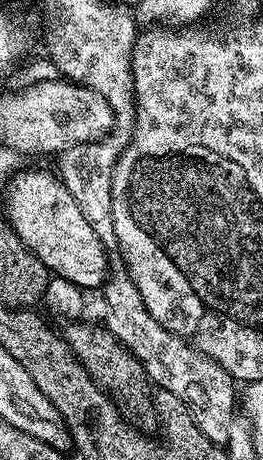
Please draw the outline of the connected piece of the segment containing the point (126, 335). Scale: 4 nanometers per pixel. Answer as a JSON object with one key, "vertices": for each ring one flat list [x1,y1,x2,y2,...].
{"vertices":[[114,132,97,142,69,146,56,158,57,175,68,188,68,192,72,192,72,200,76,200,84,220,88,220,92,232,96,232,96,237,106,250,109,277,104,283,104,325,133,352,136,360,140,360,140,364,146,369,147,378,157,389,172,392,172,396,180,396,180,400,188,404,200,432,204,432,208,440,225,444,236,413,234,379,228,372,224,372,224,368,220,368,216,360,204,356,204,352,197,350,187,339,168,332,164,324,154,319,152,312,148,312,136,284,130,279,126,261,118,253,116,228,112,222,112,172,116,168,118,157,122,155,123,145,123,135,121,138,118,132]]}

